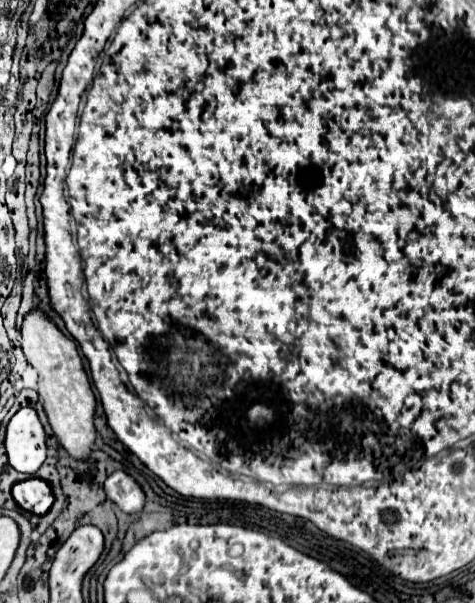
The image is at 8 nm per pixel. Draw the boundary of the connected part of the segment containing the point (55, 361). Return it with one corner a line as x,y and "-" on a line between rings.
35,303
21,323
21,349
31,367
39,373
37,393
43,401
43,409
59,445
73,459
87,461
95,449
97,439
97,431
93,425
97,399
93,395
91,381
83,369
83,361
79,357
75,341
65,337
55,325
55,321

